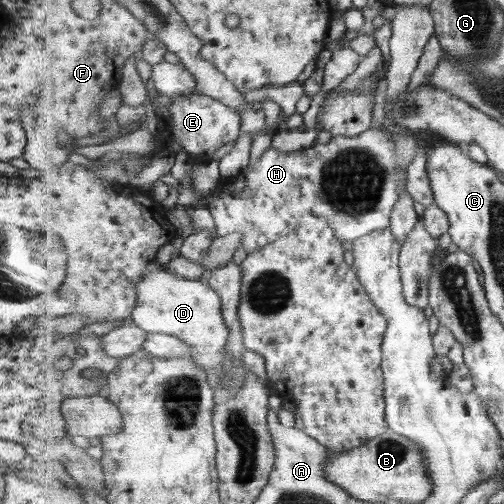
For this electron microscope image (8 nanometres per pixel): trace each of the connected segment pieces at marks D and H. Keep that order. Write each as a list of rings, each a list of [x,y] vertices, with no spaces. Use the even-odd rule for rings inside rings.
[[[161,264],[151,269],[145,277],[137,284],[138,305],[135,306],[132,320],[139,325],[142,330],[149,333],[163,333],[175,336],[180,340],[184,340],[189,346],[189,358],[195,364],[201,365],[208,374],[210,386],[213,386],[213,400],[215,404],[221,404],[232,399],[239,392],[239,388],[243,386],[245,380],[245,370],[243,369],[242,360],[234,358],[229,350],[230,327],[226,325],[225,316],[222,312],[222,298],[218,291],[213,290],[208,284],[203,284],[199,280],[189,280],[187,277],[171,272],[166,266]],[[216,384],[220,384],[222,388],[216,390]]]
[[[370,128],[354,137],[333,136],[327,143],[316,143],[303,150],[287,152],[268,148],[258,162],[251,168],[247,167],[241,176],[235,177],[236,184],[231,190],[213,194],[213,201],[206,208],[215,219],[216,237],[241,234],[242,247],[247,253],[257,252],[293,230],[301,230],[301,226],[297,226],[297,216],[309,216],[311,212],[331,222],[331,230],[337,239],[354,244],[359,237],[389,228],[391,214],[401,198],[401,187],[407,181],[407,175],[399,174],[396,142],[391,134],[384,128]]]

